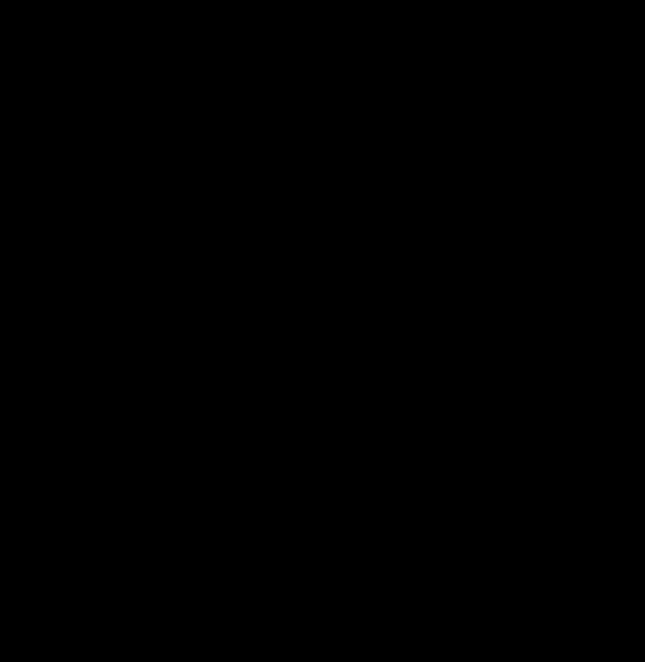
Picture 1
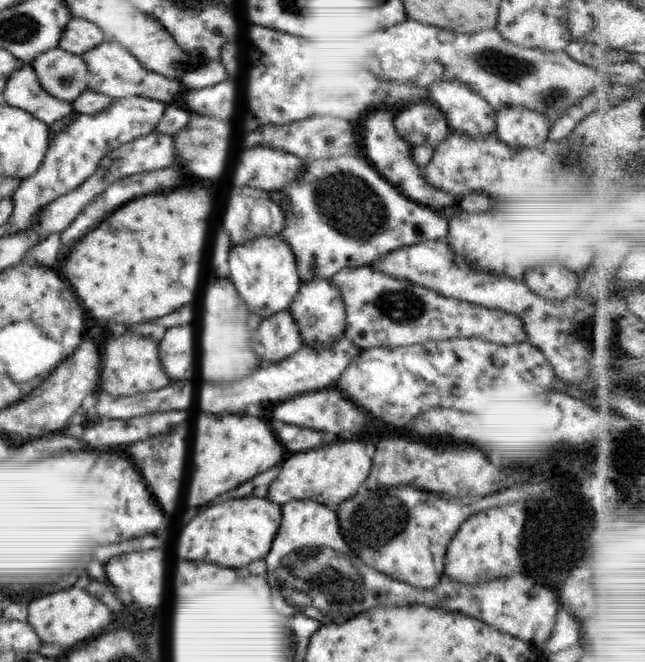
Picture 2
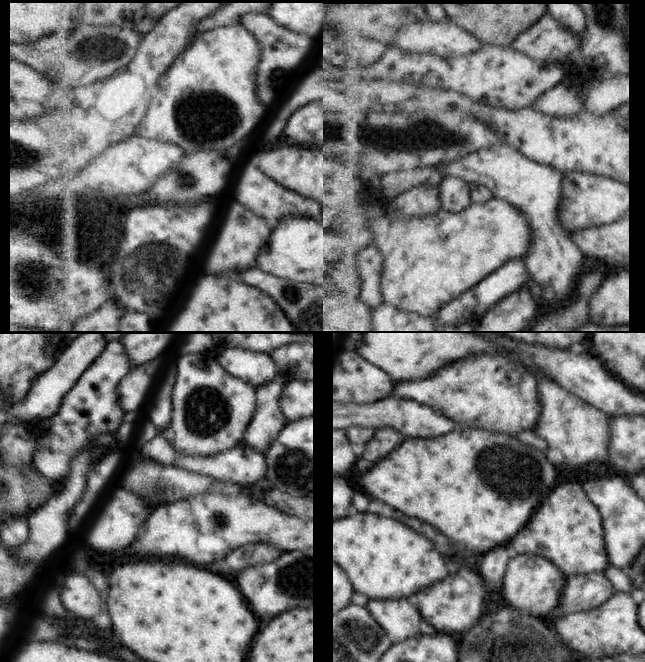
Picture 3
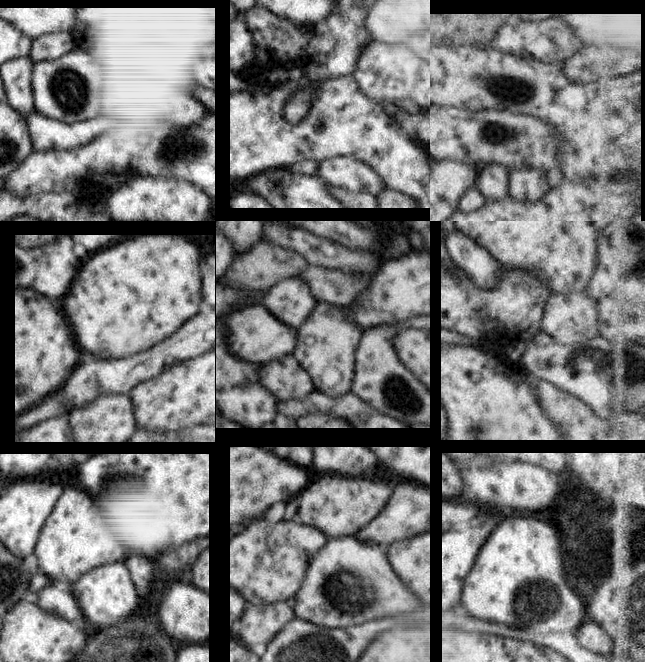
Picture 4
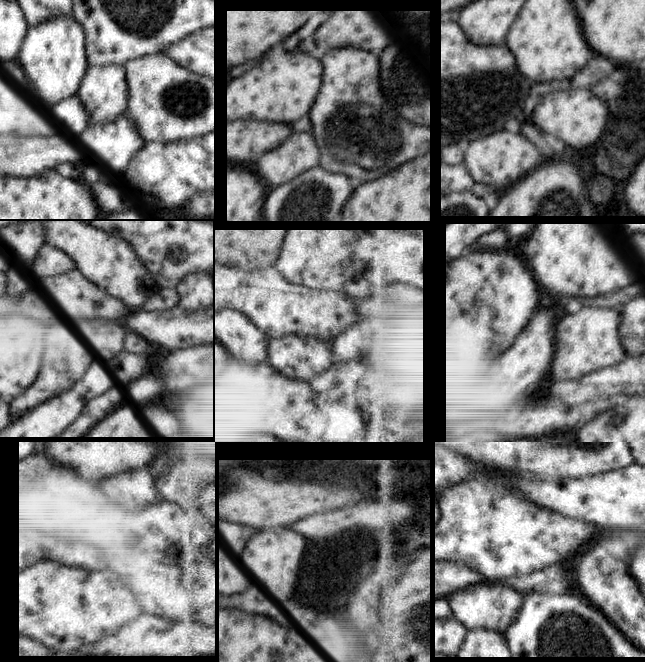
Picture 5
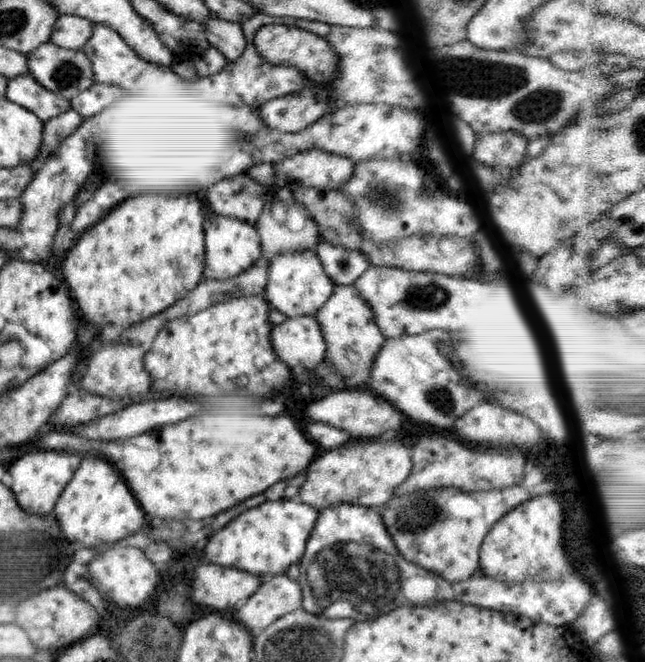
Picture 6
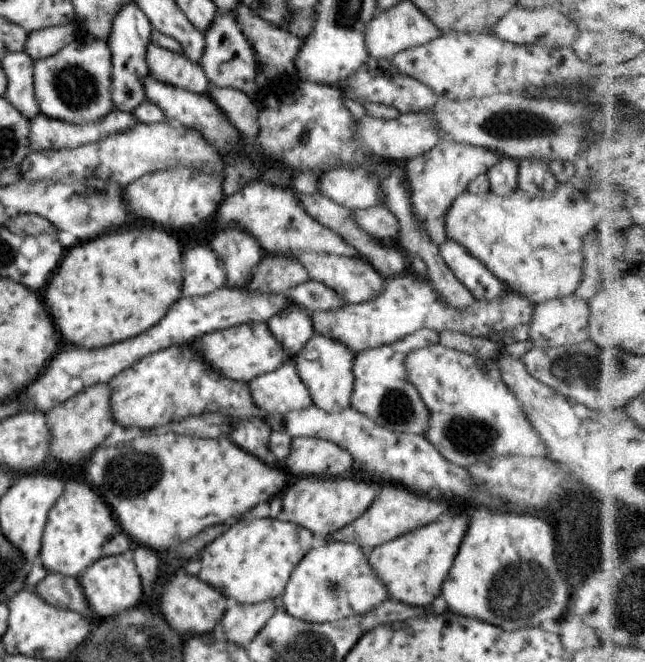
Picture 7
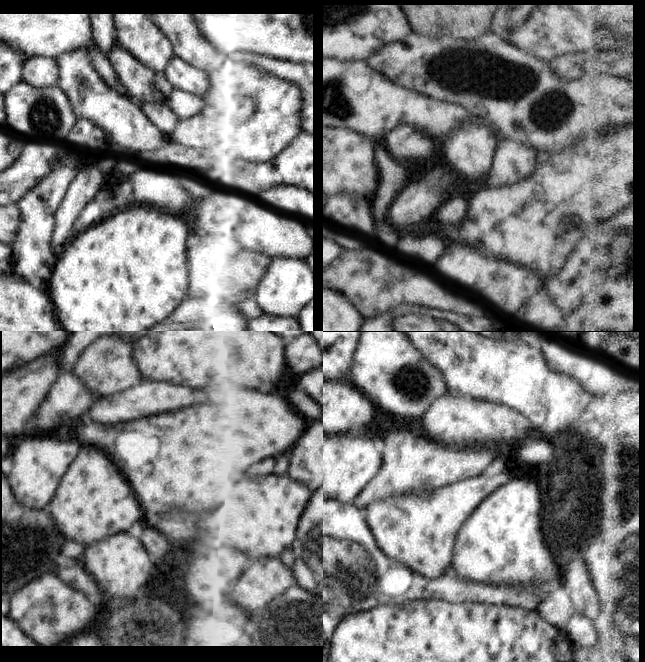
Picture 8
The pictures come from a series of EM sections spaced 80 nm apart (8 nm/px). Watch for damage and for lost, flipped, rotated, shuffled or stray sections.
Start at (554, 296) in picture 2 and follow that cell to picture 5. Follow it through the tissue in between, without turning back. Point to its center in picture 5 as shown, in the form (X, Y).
(134, 491)

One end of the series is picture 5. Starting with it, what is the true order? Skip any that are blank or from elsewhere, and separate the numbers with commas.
5, 2, 6, 8, 4, 7, 3

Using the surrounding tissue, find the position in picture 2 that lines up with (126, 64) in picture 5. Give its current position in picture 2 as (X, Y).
(342, 275)

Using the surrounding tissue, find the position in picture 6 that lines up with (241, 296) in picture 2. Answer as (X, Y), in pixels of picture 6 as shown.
(273, 295)

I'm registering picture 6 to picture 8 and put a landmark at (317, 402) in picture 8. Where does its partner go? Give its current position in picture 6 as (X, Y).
(330, 434)

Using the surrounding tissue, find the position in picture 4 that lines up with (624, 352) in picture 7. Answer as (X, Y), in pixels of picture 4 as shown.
(635, 351)

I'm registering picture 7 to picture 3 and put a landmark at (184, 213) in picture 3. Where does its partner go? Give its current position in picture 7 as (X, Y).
(495, 529)

